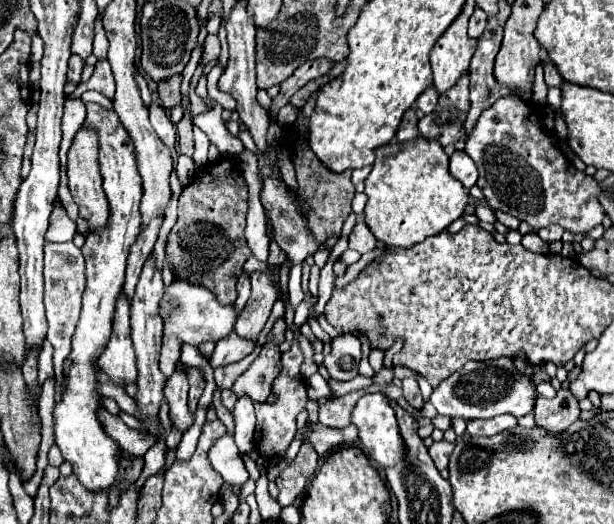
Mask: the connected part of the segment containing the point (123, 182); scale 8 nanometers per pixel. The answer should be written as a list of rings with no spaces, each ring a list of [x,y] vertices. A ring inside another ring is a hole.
[[[87,104],[87,118],[85,128],[93,128],[99,134],[99,164],[101,164],[101,176],[103,176],[103,190],[109,200],[109,220],[107,226],[99,232],[91,232],[85,236],[83,244],[83,256],[87,262],[87,286],[83,292],[83,310],[81,320],[75,328],[73,336],[73,350],[69,354],[69,360],[73,360],[71,370],[65,378],[65,392],[63,400],[55,406],[55,444],[59,446],[65,462],[73,466],[73,474],[79,478],[79,482],[91,490],[107,490],[117,476],[119,470],[119,446],[113,438],[109,438],[101,422],[97,420],[97,408],[101,406],[101,396],[95,392],[97,378],[95,378],[95,360],[103,352],[103,346],[107,344],[111,336],[111,322],[115,312],[115,300],[123,288],[125,280],[125,266],[127,266],[127,254],[131,244],[135,242],[135,236],[141,228],[141,176],[137,172],[137,160],[133,142],[123,128],[119,116],[115,112],[107,112],[99,104]]]

